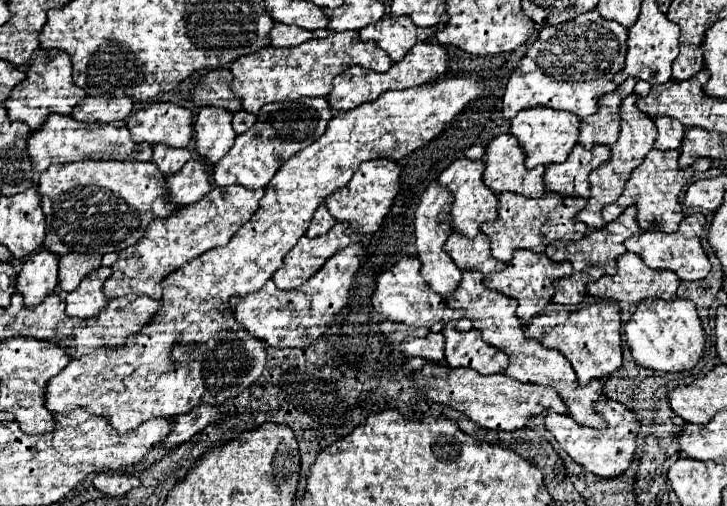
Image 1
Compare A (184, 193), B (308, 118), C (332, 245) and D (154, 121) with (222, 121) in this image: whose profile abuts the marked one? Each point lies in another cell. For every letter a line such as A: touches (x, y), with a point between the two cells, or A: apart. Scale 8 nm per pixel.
A: touches (201, 157)
B: touches (227, 152)
C: apart
D: touches (193, 129)

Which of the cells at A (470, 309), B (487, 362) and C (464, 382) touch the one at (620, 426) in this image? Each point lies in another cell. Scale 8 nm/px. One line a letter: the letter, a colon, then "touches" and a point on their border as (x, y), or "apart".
A: touches (597, 413)
B: apart
C: touches (556, 412)

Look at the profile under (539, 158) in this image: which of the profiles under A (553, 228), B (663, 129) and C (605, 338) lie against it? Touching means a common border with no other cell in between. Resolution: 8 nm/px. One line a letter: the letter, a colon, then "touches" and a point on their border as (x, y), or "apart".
A: apart
B: apart
C: apart

